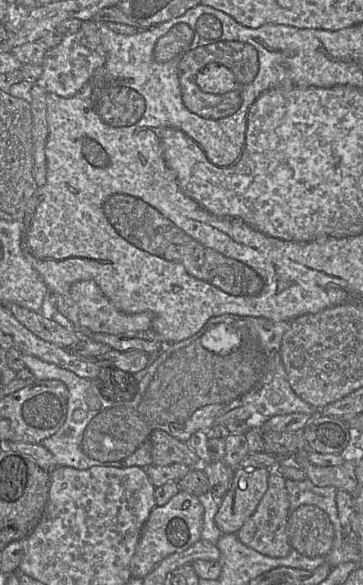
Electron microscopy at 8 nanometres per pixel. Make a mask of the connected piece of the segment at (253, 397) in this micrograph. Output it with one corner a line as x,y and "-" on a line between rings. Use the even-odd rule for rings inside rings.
220,315
210,318
202,329
195,335
171,344
166,344
164,348
155,356
152,356
151,363
142,371
132,374
138,382
138,391
136,395
129,401
116,402
107,400
101,394
94,380
85,379
77,376
72,371
60,368
54,364
47,363
31,355
23,355
23,363
35,377
36,380
58,380
64,383
68,390
66,419
61,428
52,436
44,439
40,444
44,446
54,457
56,466
72,467
78,470
84,470
95,466
107,466
127,468
132,466
145,468
153,464
151,456
151,433
154,430
162,430
172,437
187,442
193,433
199,430
207,431
216,424
217,418
225,413
245,405
252,405
255,409
255,419
261,417
274,417
278,415
288,415
291,413
311,414
319,410
315,406
301,399
292,389
288,375
285,370
284,363
281,357
281,342
285,332
289,329
289,321
272,321
262,317
238,316
238,315
-
86,394
94,394
99,401
98,409
90,409
86,403
-
81,409
87,413
87,416
81,422
73,419
75,410

